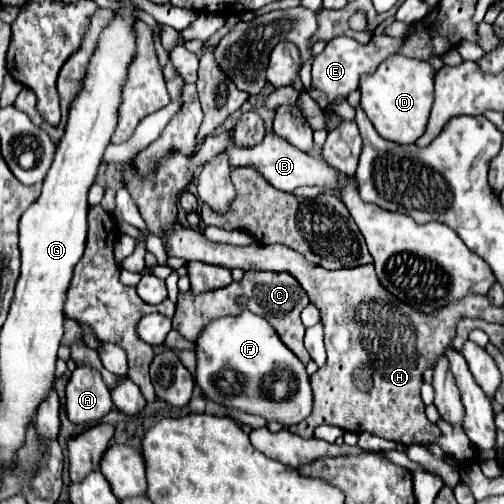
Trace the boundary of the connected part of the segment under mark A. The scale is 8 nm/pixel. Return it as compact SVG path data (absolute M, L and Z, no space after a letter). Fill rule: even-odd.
M78 366L66 386L66 414L70 422L94 426L112 410L112 400L98 370Z

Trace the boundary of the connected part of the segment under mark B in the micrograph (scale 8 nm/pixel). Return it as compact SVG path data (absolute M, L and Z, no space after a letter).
M266 134L266 138L252 146L252 148L238 148L234 142L228 144L226 148L228 158L230 158L230 166L252 166L256 168L274 188L284 190L284 192L292 192L298 186L318 186L324 192L336 192L338 190L338 172L334 168L330 168L326 162L304 154L302 150L298 150L296 146L292 146L290 142L286 142L284 138L280 138L278 134Z

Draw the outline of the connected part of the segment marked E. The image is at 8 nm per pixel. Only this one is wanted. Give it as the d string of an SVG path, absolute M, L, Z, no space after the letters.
M386 34L380 36L372 36L372 40L362 46L352 38L332 38L328 42L328 46L324 48L322 54L316 56L314 66L312 66L312 82L318 90L326 92L328 100L334 100L338 96L348 96L352 90L358 88L360 82L360 74L372 74L382 60L386 60L388 56L392 56L394 52L398 52L398 48L402 46L404 38L392 38Z

